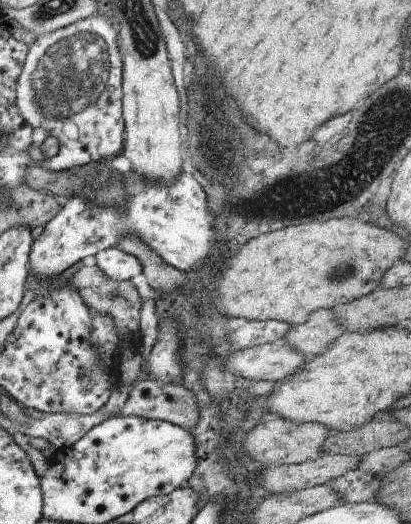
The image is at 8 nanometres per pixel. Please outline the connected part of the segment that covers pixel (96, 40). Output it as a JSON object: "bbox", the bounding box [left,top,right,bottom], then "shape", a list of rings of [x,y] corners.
{"bbox":[16,16,124,172],"shape":[[[97,16],[55,30],[35,40],[28,49],[23,74],[16,85],[16,105],[19,113],[33,128],[42,127],[48,136],[59,140],[59,152],[46,159],[43,167],[53,172],[65,172],[90,162],[109,161],[111,154],[119,154],[123,146],[123,116],[121,116],[121,78],[123,77],[124,54],[120,48],[120,26],[113,17]]]}

